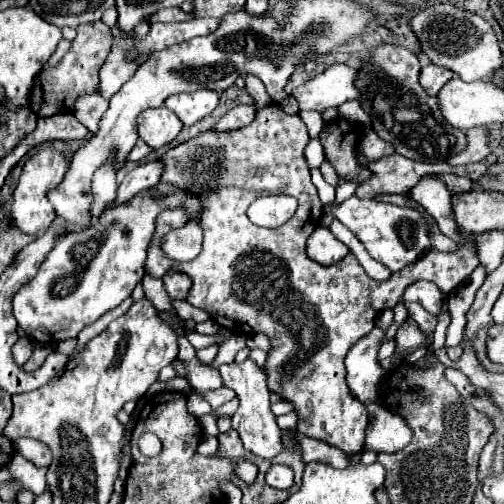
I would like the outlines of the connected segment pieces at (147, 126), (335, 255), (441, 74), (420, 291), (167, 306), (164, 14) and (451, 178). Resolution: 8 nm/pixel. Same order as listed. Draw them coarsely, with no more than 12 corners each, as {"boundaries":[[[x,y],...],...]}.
{"boundaries":[[[168,107],[146,109],[138,135],[152,149],[170,145],[182,129]],[[324,225],[306,241],[306,255],[320,265],[342,261],[350,249]],[[426,65],[420,85],[436,97],[454,73],[444,67]],[[414,281],[400,301],[416,301],[432,315],[446,311],[446,297],[430,281]],[[145,274],[142,286],[154,307],[177,316],[162,279]],[[178,7],[163,8],[149,17],[150,23],[188,21],[196,16]],[[440,175],[450,193],[462,193],[472,189],[468,177]]]}

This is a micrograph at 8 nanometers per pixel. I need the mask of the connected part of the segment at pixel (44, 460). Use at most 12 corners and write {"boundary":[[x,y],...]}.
{"boundary":[[20,437],[14,451],[34,465],[48,467],[52,453],[46,443]]}

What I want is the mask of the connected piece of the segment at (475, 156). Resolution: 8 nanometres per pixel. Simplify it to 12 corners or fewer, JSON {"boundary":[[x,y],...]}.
{"boundary":[[487,128],[466,132],[468,145],[450,165],[482,161],[491,153]]}

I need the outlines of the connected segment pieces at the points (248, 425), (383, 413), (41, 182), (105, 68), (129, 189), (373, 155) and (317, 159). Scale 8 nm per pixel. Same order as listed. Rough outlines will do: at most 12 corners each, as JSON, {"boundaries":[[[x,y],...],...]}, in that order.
{"boundaries":[[[254,361],[222,365],[244,449],[276,457],[282,431]],[[376,401],[366,403],[364,447],[394,453],[408,445],[412,431],[402,417]],[[44,147],[22,169],[10,215],[24,233],[50,227],[46,193],[68,171],[66,157]],[[132,35],[114,37],[100,69],[100,91],[112,97],[136,71],[126,59]],[[162,161],[138,165],[118,187],[118,201],[154,187]],[[374,133],[362,135],[360,147],[368,161],[394,153],[394,147]],[[318,137],[306,145],[308,167],[320,167],[324,161],[324,147]]]}

